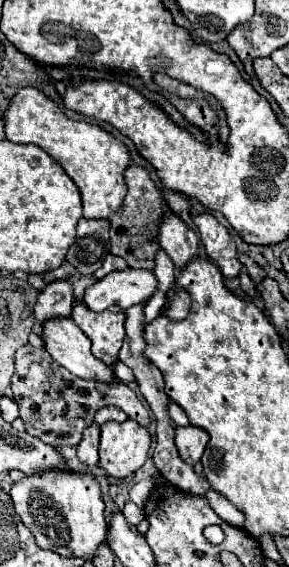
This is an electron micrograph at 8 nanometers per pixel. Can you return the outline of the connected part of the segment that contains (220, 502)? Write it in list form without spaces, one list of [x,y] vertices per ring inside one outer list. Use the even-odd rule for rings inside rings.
[[[209,491],[209,493],[205,495],[205,499],[209,501],[211,509],[213,509],[223,521],[227,521],[227,523],[231,523],[231,525],[237,525],[237,527],[243,525],[243,513],[241,513],[239,509],[235,509],[235,505],[231,505],[231,501],[227,501],[223,495],[219,495],[219,493],[215,493],[215,491]]]

